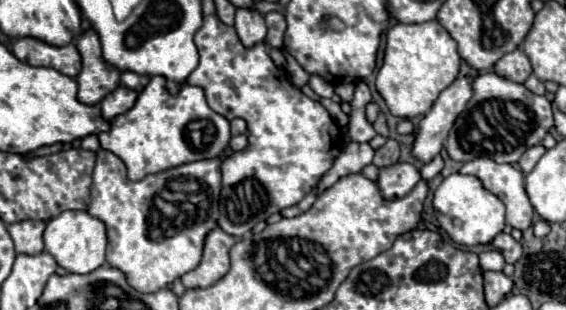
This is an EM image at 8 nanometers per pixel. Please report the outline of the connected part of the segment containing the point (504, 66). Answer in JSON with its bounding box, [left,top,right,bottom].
[495,48,531,82]

